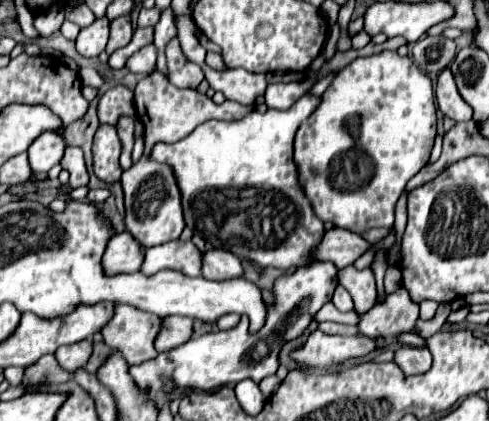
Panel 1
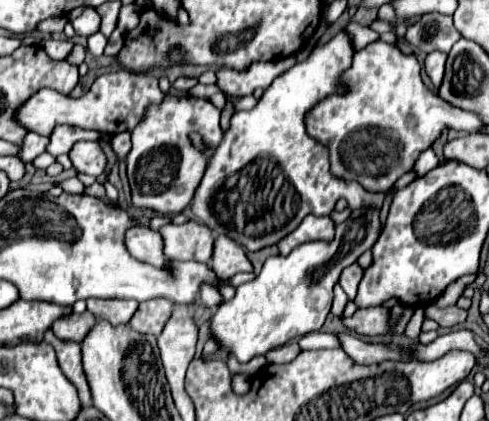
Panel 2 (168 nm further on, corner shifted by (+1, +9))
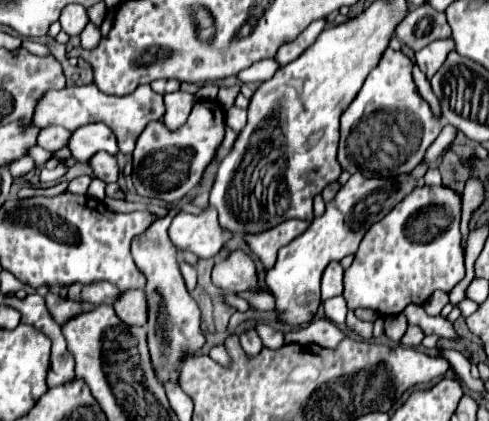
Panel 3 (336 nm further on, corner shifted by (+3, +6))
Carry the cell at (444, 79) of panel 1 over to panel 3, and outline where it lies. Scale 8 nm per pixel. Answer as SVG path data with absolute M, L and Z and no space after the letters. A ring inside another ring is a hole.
M438 39L428 43L424 49L420 49L416 53L416 63L420 67L420 71L430 79L446 61L448 53L454 49L454 41L452 39Z

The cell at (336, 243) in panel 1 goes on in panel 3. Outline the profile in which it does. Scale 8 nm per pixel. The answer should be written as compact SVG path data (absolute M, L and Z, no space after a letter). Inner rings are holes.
M288 219L282 221L280 225L266 229L262 233L244 233L242 239L246 241L246 245L250 247L250 251L262 261L264 269L270 269L276 261L276 253L280 247L288 245L292 239L296 239L300 233L304 233L304 229L308 227L308 221L300 221L300 219Z

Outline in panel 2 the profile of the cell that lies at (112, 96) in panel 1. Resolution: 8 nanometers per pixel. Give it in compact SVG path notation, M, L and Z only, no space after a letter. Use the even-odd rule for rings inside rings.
M120 70L120 72L112 72L112 74L104 74L96 78L92 88L82 98L70 98L50 88L42 88L16 110L14 120L28 132L36 132L42 136L48 136L50 130L58 124L78 126L84 130L102 130L114 136L124 130L134 130L146 106L156 104L162 98L164 94L158 88L158 78L146 76L146 74L130 74L130 72Z

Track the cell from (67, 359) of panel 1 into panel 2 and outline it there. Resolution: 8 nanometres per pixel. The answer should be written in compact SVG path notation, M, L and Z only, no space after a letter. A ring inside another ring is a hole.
M86 312L86 314L72 314L70 318L62 318L62 322L54 322L54 334L60 340L72 340L72 342L82 342L86 334L92 330L96 324L96 318Z

